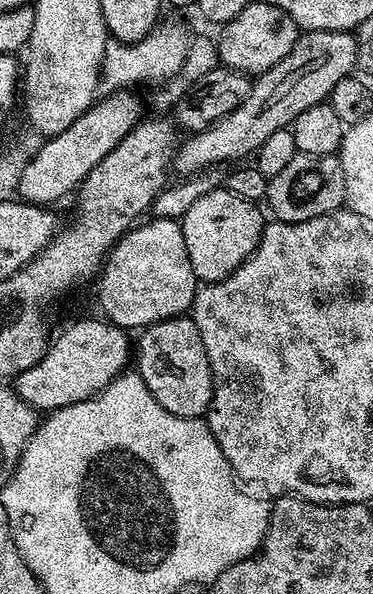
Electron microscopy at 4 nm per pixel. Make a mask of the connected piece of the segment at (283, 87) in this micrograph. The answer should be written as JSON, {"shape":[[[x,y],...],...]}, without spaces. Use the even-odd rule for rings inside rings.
{"shape":[[[305,31],[299,36],[294,45],[294,49],[290,49],[290,53],[286,53],[286,57],[282,57],[282,61],[278,61],[278,65],[274,65],[268,71],[255,76],[252,88],[250,89],[250,97],[246,97],[246,101],[242,101],[242,105],[238,105],[238,109],[234,109],[234,113],[226,113],[226,117],[222,117],[216,123],[211,123],[206,129],[189,134],[187,138],[181,142],[176,148],[176,158],[174,160],[174,171],[177,176],[187,177],[196,175],[199,171],[207,171],[209,169],[219,168],[219,163],[231,164],[233,161],[244,161],[244,159],[255,153],[262,145],[262,141],[266,141],[266,137],[270,137],[270,133],[274,133],[283,127],[291,128],[292,122],[298,117],[298,113],[306,113],[306,109],[310,109],[310,105],[318,105],[327,100],[329,93],[334,89],[334,85],[338,85],[338,81],[342,81],[346,76],[353,74],[357,70],[356,60],[356,36],[351,31]]]}

